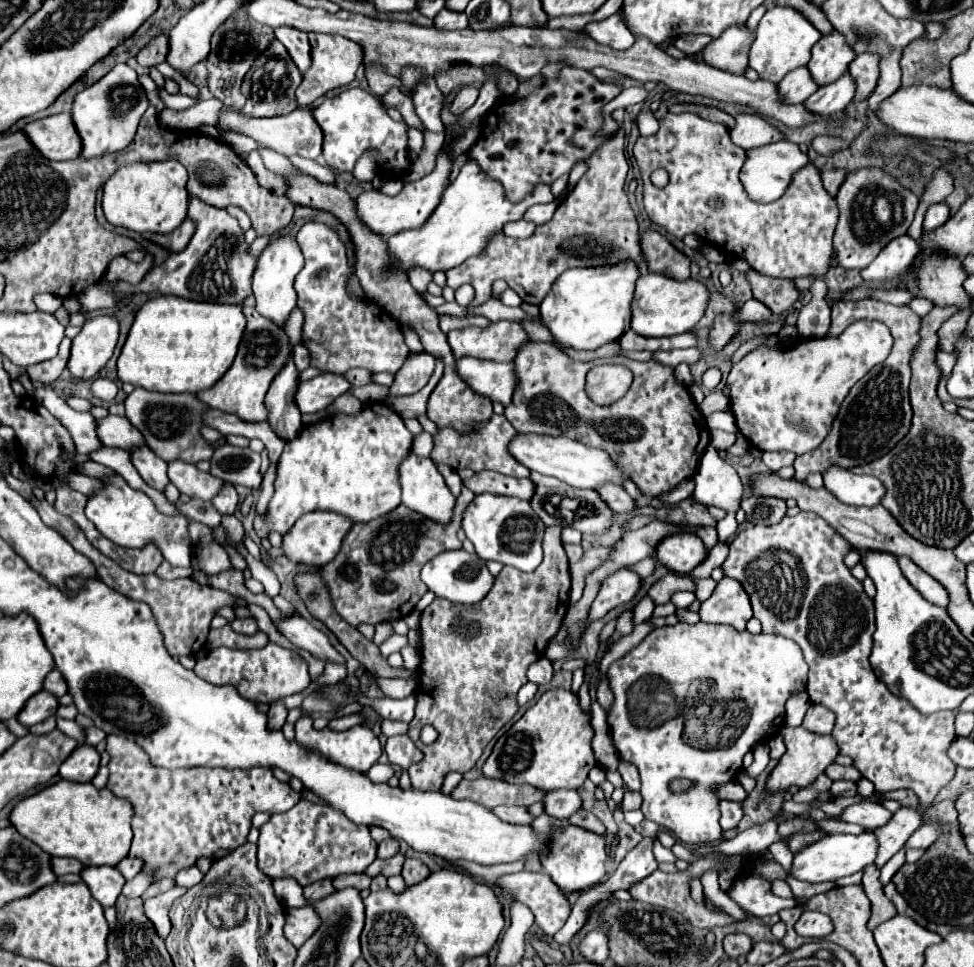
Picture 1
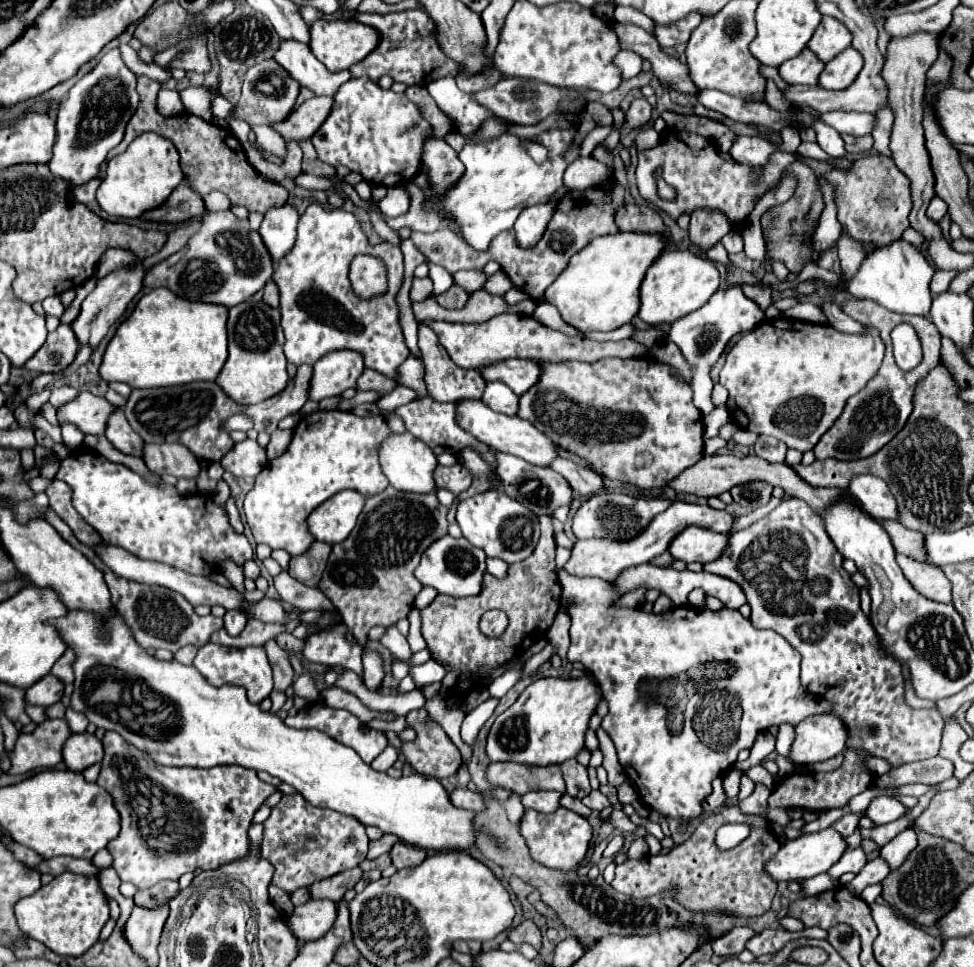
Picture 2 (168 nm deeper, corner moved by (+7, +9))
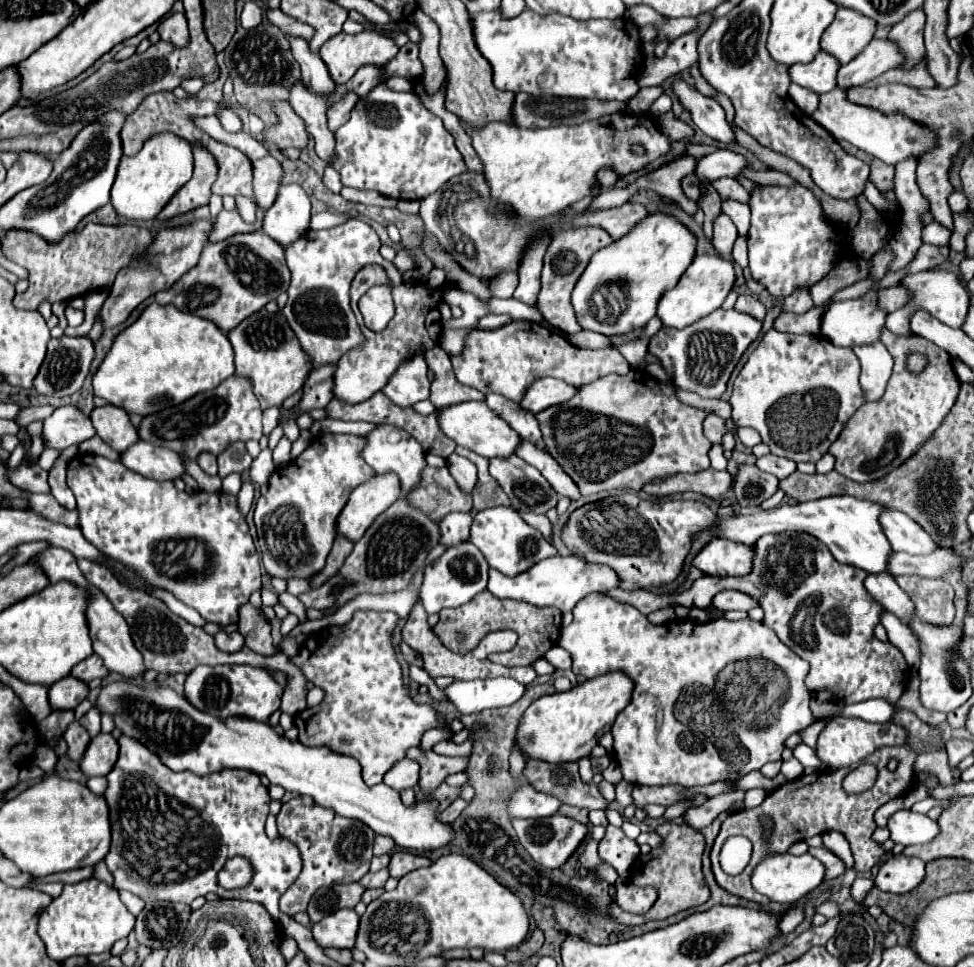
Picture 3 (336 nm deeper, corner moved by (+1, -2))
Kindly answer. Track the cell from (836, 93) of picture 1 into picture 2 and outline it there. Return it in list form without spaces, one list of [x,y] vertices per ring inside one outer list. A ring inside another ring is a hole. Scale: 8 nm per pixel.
[[[849,47],[847,51],[839,53],[825,65],[823,73],[819,75],[819,85],[831,91],[849,87],[855,81],[861,67],[863,67],[863,57],[853,47]]]

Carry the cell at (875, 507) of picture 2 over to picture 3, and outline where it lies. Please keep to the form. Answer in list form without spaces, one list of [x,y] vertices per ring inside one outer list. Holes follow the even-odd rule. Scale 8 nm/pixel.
[[[887,508],[887,512],[881,514],[881,526],[895,552],[931,554],[937,548],[931,536],[917,522],[913,522],[907,514],[899,510]]]

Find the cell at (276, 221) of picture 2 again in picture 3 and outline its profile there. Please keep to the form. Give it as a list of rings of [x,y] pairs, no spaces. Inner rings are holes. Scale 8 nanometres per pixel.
[[[281,186],[275,204],[265,212],[263,230],[279,244],[289,246],[297,238],[305,236],[309,228],[309,212],[311,202],[301,186]]]

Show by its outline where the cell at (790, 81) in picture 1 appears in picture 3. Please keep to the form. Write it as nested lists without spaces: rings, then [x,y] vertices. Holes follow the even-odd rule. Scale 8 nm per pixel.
[[[821,50],[809,64],[793,64],[789,68],[791,82],[809,88],[817,94],[825,94],[837,86],[837,70],[841,68],[839,60],[825,50]]]

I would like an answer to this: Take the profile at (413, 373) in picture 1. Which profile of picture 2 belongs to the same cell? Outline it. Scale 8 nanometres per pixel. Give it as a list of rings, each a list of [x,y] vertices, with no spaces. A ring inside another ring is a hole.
[[[361,391],[361,393],[357,393],[353,399],[347,399],[347,401],[343,401],[341,403],[341,407],[339,409],[349,409],[351,405],[355,407],[355,405],[361,405],[361,403],[377,403],[379,401],[379,397],[377,397],[377,393],[375,391]]]

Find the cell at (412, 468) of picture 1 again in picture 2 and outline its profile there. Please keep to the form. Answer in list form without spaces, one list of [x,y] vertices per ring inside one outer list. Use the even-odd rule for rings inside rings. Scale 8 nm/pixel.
[[[391,433],[379,449],[379,463],[383,473],[387,475],[389,483],[405,493],[435,493],[437,491],[437,483],[435,483],[435,469],[437,469],[437,457],[435,453],[421,441],[415,439],[411,433],[403,433],[403,435],[395,435]]]

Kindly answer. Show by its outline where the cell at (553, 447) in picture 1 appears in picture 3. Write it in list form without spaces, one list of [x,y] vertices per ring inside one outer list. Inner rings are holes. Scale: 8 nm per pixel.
[[[461,402],[461,404],[439,408],[437,420],[445,436],[449,436],[455,444],[477,452],[479,456],[505,458],[509,454],[515,454],[515,448],[519,442],[517,432],[501,416],[497,416],[485,402]]]

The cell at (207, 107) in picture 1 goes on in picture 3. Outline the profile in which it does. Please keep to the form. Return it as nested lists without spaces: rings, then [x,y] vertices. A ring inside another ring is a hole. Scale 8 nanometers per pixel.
[[[275,102],[275,112],[279,116],[279,124],[267,130],[267,140],[275,142],[277,148],[305,148],[309,136],[305,132],[305,124],[297,118],[295,110],[287,102]]]

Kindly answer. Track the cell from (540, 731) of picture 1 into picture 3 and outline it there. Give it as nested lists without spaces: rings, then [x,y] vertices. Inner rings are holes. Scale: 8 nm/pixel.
[[[607,672],[585,680],[567,692],[555,692],[535,700],[521,718],[515,744],[527,758],[545,762],[577,762],[591,754],[597,738],[613,726],[617,714],[627,708],[633,694],[633,680],[623,672]]]

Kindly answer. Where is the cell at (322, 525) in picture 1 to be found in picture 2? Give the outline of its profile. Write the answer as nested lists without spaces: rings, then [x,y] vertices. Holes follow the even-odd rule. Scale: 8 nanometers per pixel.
[[[341,491],[321,503],[317,509],[313,509],[307,517],[309,533],[327,545],[343,543],[351,529],[355,527],[355,521],[359,517],[359,511],[363,509],[363,495],[355,491]]]

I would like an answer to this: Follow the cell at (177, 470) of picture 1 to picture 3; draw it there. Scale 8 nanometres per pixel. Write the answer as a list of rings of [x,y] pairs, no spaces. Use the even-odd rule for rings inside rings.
[[[139,440],[119,454],[121,464],[145,478],[153,480],[175,480],[185,474],[183,462],[177,452],[163,446],[153,446],[151,442]]]

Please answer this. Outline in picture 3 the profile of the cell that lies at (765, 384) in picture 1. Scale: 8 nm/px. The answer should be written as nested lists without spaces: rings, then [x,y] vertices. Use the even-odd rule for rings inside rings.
[[[771,328],[749,354],[745,366],[735,378],[729,402],[733,406],[733,422],[737,426],[755,428],[761,434],[763,444],[767,444],[773,454],[785,456],[793,462],[817,462],[837,440],[847,420],[865,402],[861,398],[859,360],[853,350],[837,348],[827,338],[795,336]]]

